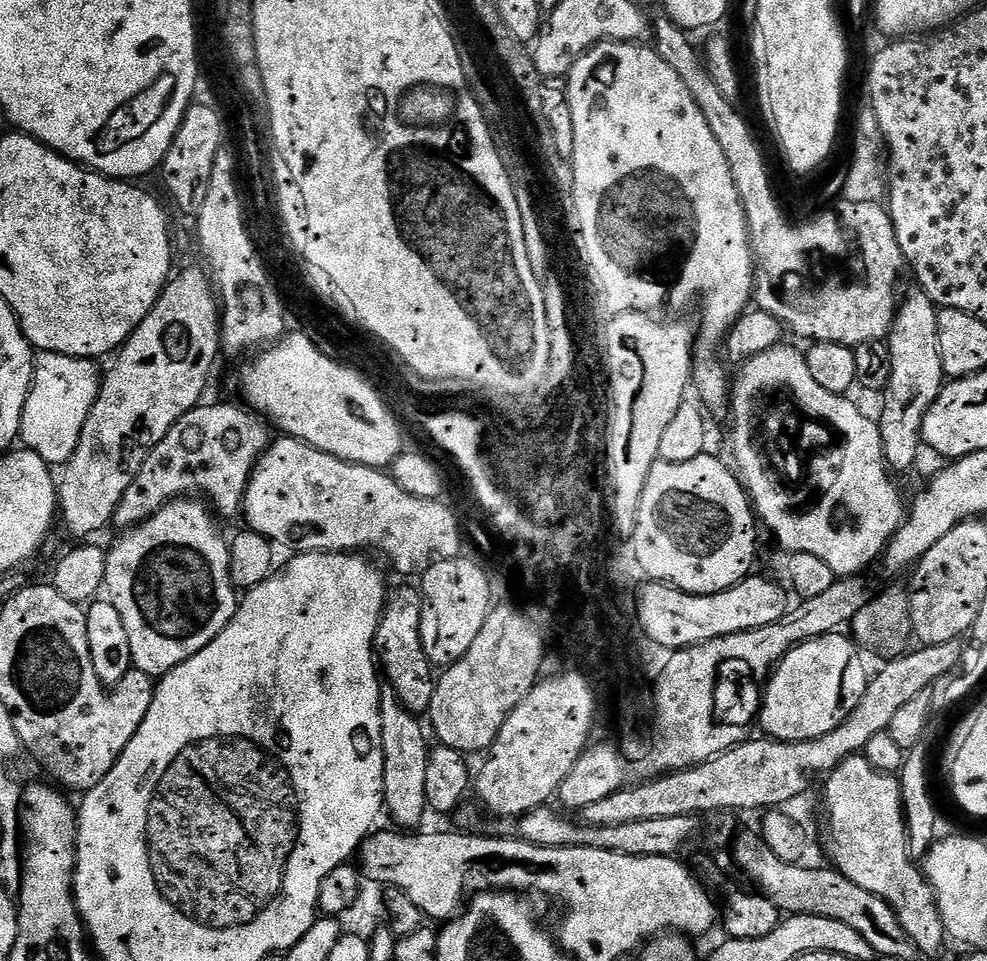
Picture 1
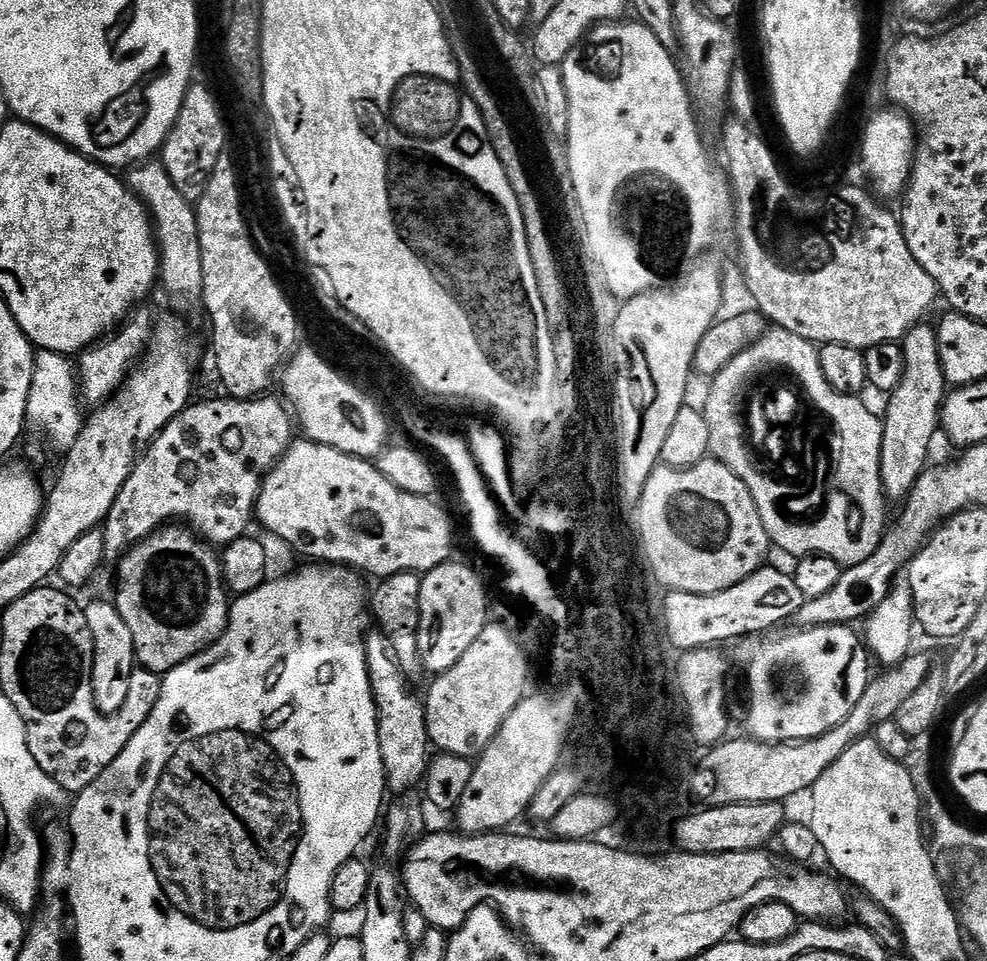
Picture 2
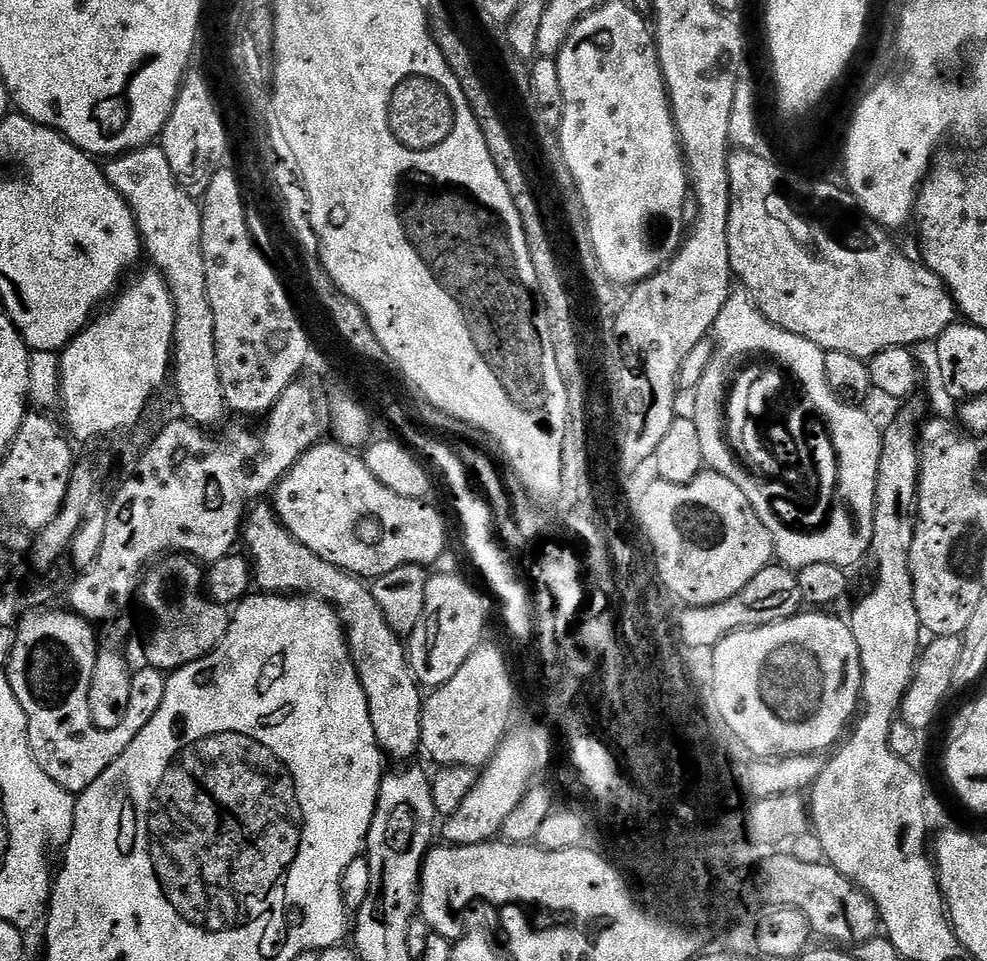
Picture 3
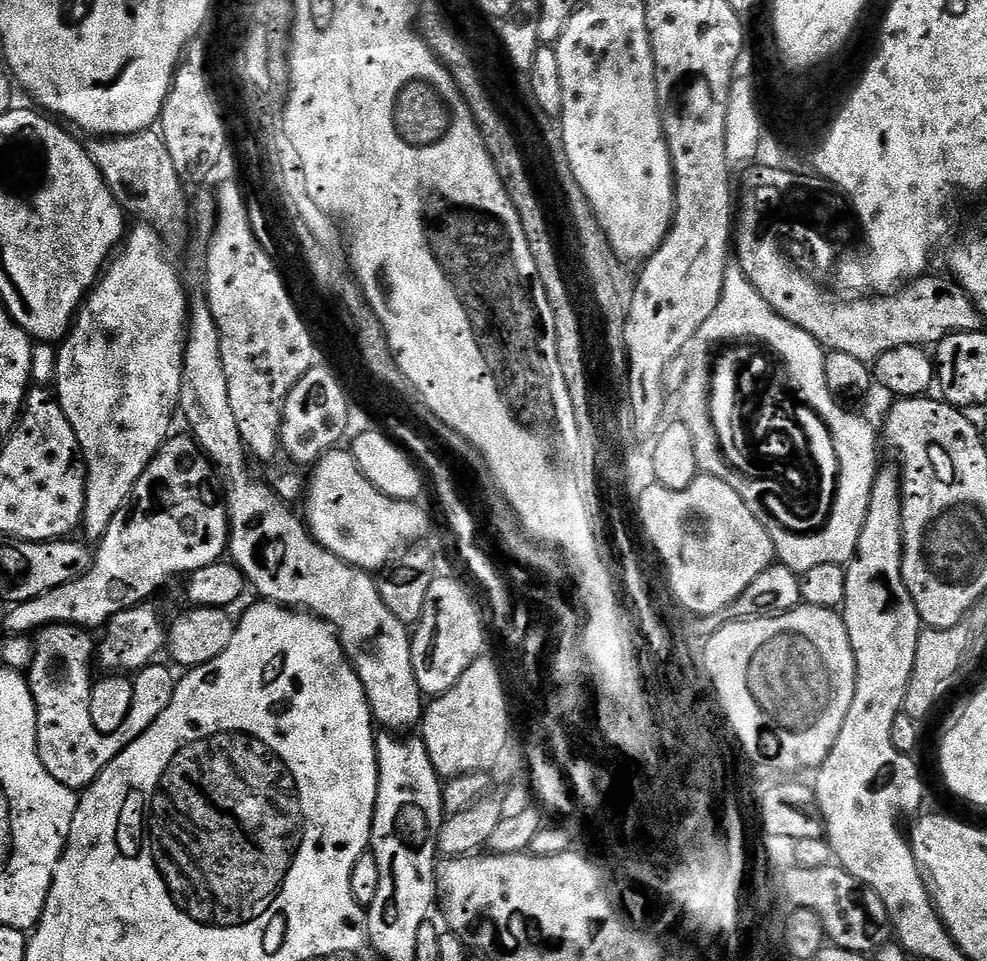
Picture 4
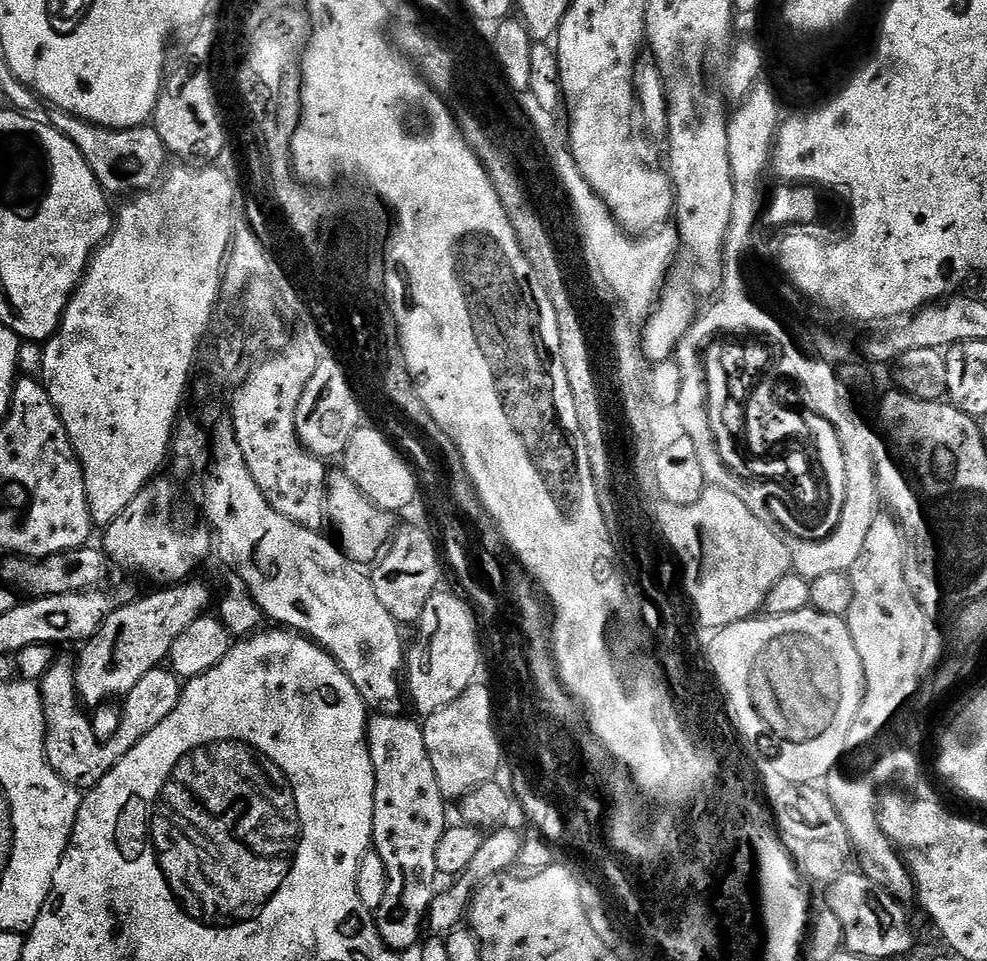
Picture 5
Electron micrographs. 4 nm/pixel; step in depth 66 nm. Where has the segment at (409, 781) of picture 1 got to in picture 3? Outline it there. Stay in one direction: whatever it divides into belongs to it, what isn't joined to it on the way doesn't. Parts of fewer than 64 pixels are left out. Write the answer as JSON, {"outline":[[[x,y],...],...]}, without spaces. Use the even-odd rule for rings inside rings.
{"outline":[[[257,503],[249,511],[242,529],[242,544],[248,547],[246,552],[257,589],[268,594],[317,596],[339,612],[348,637],[348,653],[366,694],[376,744],[387,759],[389,756],[392,760],[404,760],[400,762],[411,761],[408,759],[421,751],[424,696],[408,664],[405,641],[386,622],[378,602],[374,602],[371,587],[361,577],[343,572],[338,566],[318,558],[314,550],[306,550],[306,546],[294,539],[290,530],[286,530],[283,522],[276,517],[271,503]]]}

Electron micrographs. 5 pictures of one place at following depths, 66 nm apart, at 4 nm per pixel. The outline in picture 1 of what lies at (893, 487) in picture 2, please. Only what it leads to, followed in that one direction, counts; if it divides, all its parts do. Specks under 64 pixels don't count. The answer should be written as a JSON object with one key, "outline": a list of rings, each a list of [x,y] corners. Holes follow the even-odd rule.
{"outline":[[[923,290],[915,291],[903,297],[896,310],[892,331],[886,337],[892,373],[883,389],[884,409],[878,423],[884,443],[884,463],[893,473],[915,466],[922,449],[922,422],[926,418],[926,410],[930,410],[934,398],[938,398],[946,383],[938,346],[938,306]]]}

